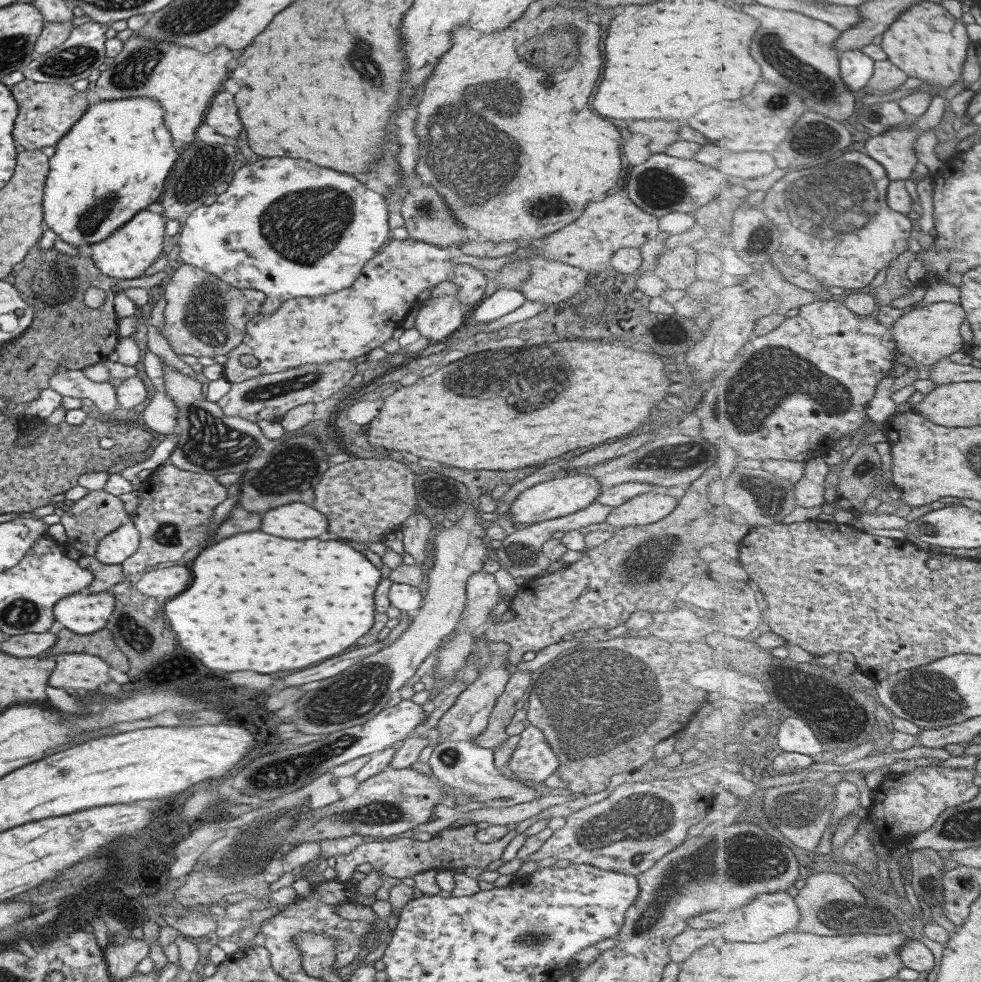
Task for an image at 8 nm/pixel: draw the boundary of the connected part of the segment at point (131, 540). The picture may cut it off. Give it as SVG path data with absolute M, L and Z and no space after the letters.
M132 522L120 524L98 540L93 554L101 564L119 564L138 547L138 530Z

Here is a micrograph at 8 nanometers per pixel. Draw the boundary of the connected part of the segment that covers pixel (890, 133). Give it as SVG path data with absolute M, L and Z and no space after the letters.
M913 122L907 126L893 127L881 134L871 134L865 144L866 153L886 168L890 179L906 180L914 175L919 162L915 154L915 142L920 133L923 132Z

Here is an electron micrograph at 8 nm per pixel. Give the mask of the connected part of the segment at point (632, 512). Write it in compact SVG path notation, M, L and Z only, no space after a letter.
M662 490L649 491L613 507L604 522L616 529L626 526L653 524L665 518L679 500L671 498Z

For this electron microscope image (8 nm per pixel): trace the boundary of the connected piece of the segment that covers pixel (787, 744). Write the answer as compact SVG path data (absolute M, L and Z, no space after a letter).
M787 718L773 733L781 752L797 752L819 759L825 751L813 728L801 718Z

